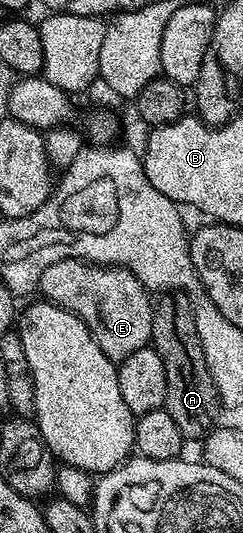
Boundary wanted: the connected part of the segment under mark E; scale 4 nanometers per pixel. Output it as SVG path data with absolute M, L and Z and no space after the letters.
M77 257L61 259L45 271L41 271L38 292L46 300L55 305L60 305L65 311L77 315L89 327L97 347L105 351L109 360L116 363L125 360L133 351L141 351L151 345L151 332L153 331L153 315L155 307L152 294L127 269L121 269L117 265L92 265L90 261L80 261Z

